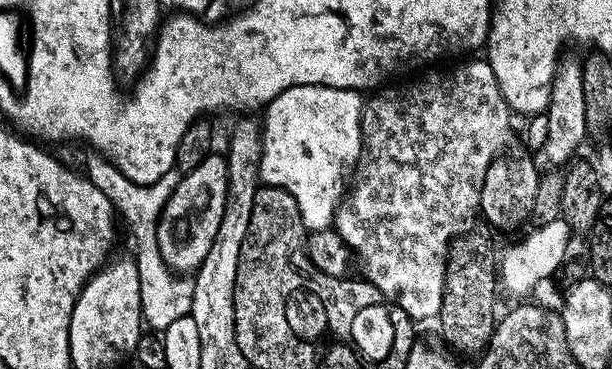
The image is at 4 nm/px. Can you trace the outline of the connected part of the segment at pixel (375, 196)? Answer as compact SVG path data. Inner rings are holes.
M474 56L469 60L459 61L457 64L447 65L450 66L447 70L438 70L442 68L431 69L426 72L431 72L431 74L423 73L418 76L423 76L423 78L418 78L415 82L408 83L407 86L398 86L395 90L383 89L381 92L367 97L362 107L362 145L364 153L356 167L352 185L349 187L348 193L343 197L341 206L336 211L336 231L353 253L359 259L362 257L362 270L366 273L363 274L365 281L370 282L385 301L387 298L388 301L394 302L390 304L404 311L411 320L419 320L418 318L437 319L441 315L444 288L446 287L446 257L450 255L450 243L459 234L465 234L467 230L471 229L473 222L470 221L473 220L474 216L476 218L479 213L478 193L484 188L485 173L488 172L488 168L493 164L495 158L505 151L502 149L510 142L512 111L500 92L498 81L492 72L489 61L485 57L478 57L482 56Z

